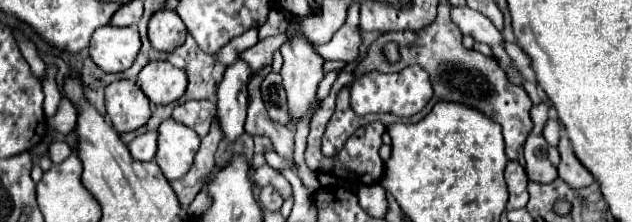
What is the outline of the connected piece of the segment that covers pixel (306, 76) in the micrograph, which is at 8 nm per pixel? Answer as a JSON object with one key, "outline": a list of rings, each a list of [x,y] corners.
{"outline":[[[300,29],[296,33],[292,33],[290,37],[286,37],[286,41],[280,47],[280,53],[284,57],[284,65],[280,69],[280,75],[284,81],[286,95],[288,95],[288,109],[290,109],[292,121],[296,123],[316,103],[316,89],[324,77],[324,71],[322,71],[324,59],[314,51],[314,43]]]}

